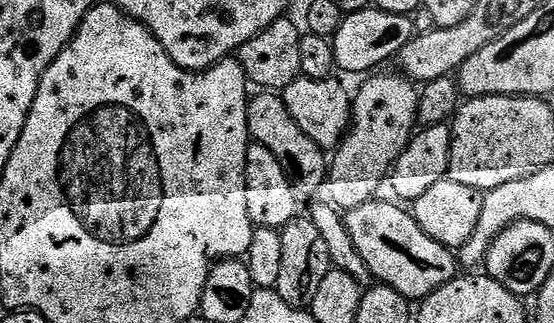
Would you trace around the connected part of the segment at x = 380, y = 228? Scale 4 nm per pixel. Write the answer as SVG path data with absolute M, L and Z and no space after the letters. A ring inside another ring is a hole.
M379 201L366 202L345 214L349 236L353 238L357 252L365 260L374 281L401 292L401 296L409 300L428 298L437 292L437 288L453 281L461 270L456 255L437 244L433 236L425 236L410 209L394 201Z

